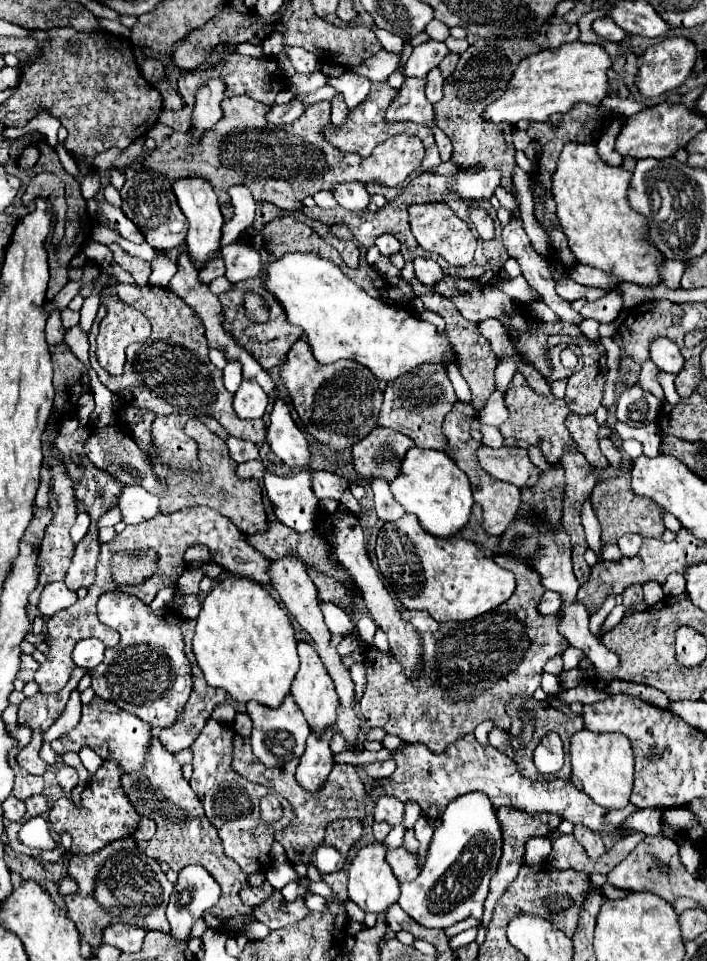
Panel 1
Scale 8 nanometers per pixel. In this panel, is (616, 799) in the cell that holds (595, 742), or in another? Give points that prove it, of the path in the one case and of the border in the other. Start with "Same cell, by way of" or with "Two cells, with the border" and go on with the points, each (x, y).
Same cell, by way of (602, 772)

